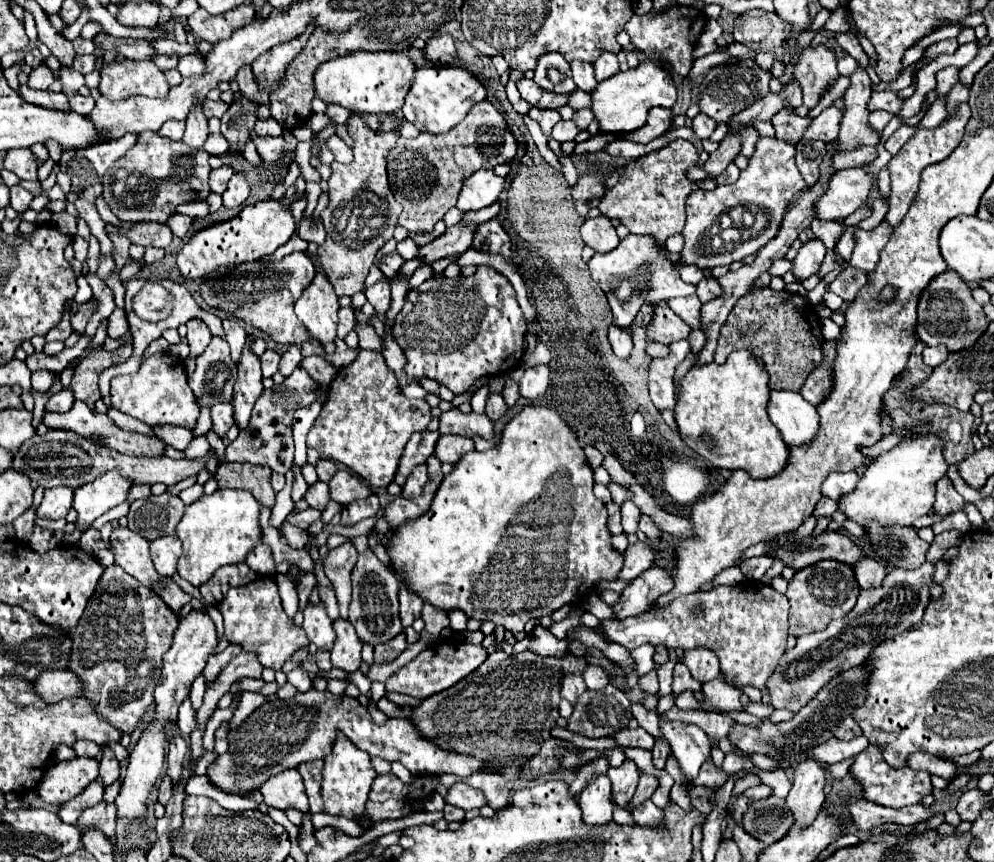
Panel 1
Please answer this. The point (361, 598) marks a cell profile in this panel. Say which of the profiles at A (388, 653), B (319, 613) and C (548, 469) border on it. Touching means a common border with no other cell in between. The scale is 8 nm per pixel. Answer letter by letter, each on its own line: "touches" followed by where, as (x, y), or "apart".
A: touches (389, 640)
B: apart
C: touches (395, 574)

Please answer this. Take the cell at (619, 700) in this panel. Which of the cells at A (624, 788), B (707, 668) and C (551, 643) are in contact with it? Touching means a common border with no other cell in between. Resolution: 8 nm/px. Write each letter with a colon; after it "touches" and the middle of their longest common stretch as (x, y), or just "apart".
A: apart
B: apart
C: apart

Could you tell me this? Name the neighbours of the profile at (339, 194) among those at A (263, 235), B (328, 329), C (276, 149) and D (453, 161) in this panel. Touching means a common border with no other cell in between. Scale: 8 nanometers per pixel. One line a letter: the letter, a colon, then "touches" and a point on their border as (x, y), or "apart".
A: apart
B: touches (329, 281)
C: apart
D: touches (389, 182)

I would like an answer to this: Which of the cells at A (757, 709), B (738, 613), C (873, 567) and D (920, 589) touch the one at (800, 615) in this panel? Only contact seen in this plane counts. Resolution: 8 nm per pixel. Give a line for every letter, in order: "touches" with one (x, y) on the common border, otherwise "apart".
A: apart
B: touches (788, 612)
C: touches (854, 577)
D: touches (833, 619)

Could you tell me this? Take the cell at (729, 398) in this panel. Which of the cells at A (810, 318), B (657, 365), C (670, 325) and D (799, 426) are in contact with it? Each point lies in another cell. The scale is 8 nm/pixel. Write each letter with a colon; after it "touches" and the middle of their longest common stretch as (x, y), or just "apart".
A: touches (753, 355)
B: touches (675, 398)
C: apart
D: touches (772, 421)

